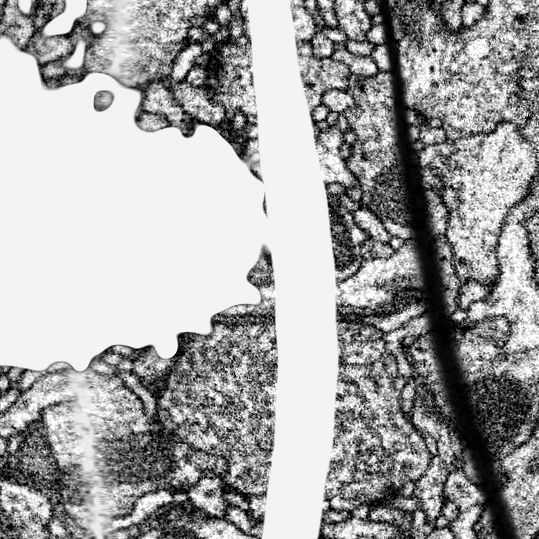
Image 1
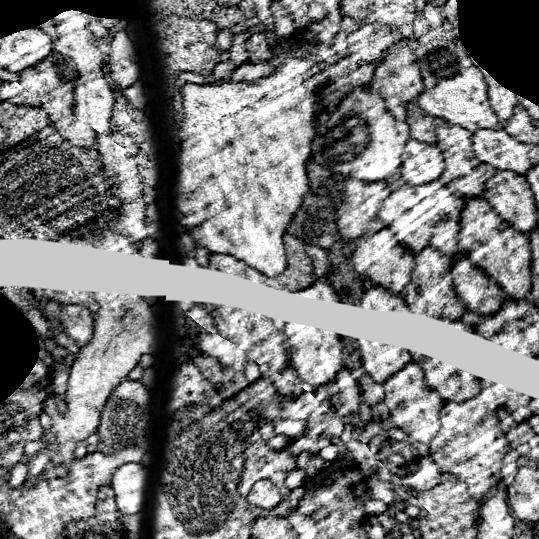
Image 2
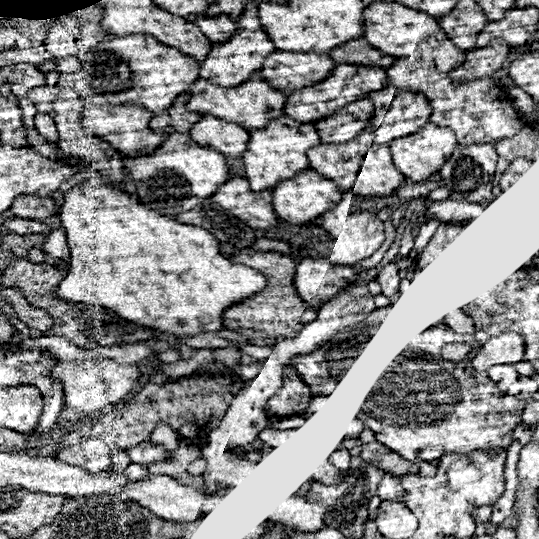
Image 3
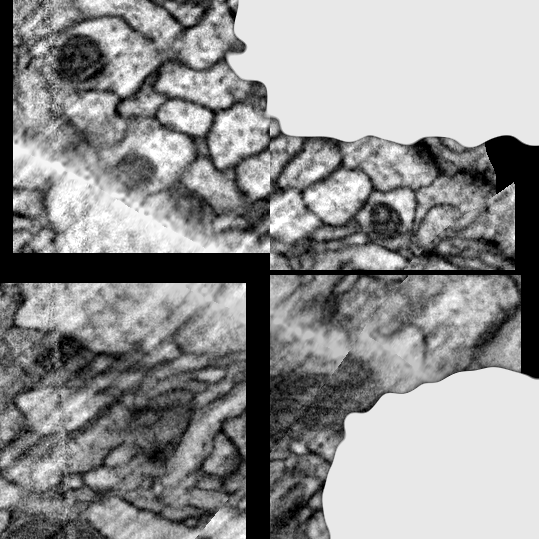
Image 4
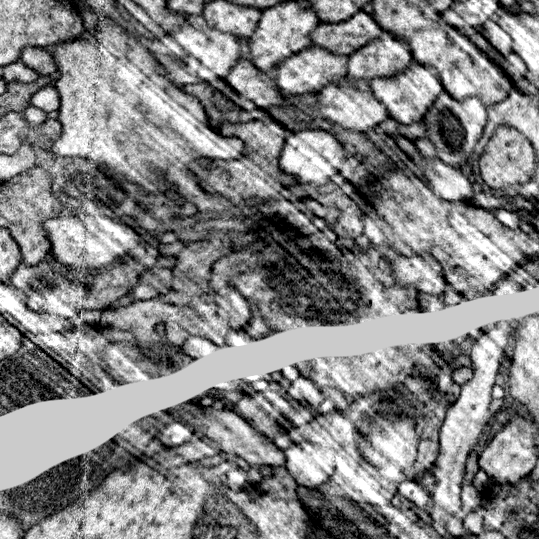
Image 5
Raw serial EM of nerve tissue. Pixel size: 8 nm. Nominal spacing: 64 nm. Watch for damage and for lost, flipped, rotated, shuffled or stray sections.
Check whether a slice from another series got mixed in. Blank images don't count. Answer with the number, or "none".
1

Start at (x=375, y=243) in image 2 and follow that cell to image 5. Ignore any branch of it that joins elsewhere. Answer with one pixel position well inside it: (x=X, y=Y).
(x=311, y=71)

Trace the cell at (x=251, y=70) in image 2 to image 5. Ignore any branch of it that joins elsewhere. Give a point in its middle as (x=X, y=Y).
(x=46, y=100)

